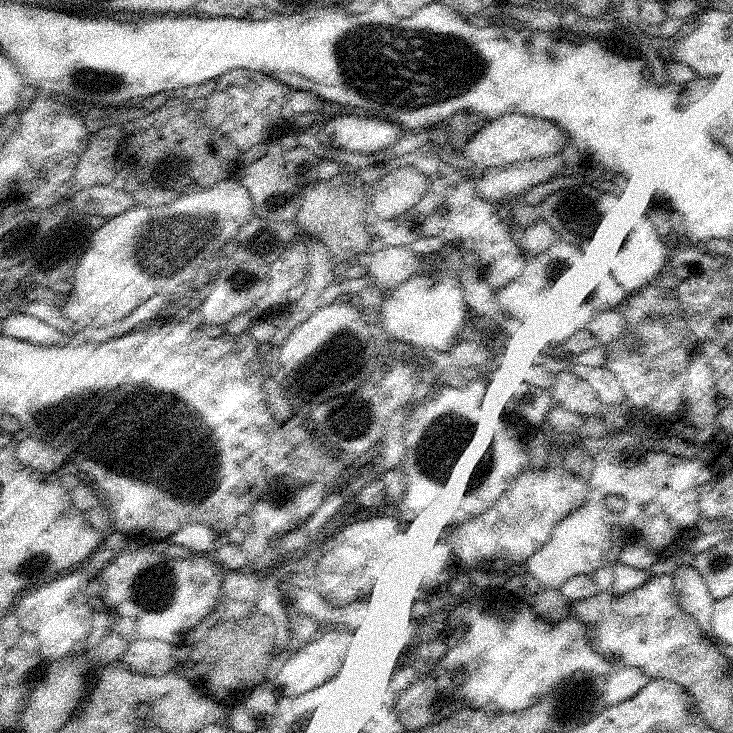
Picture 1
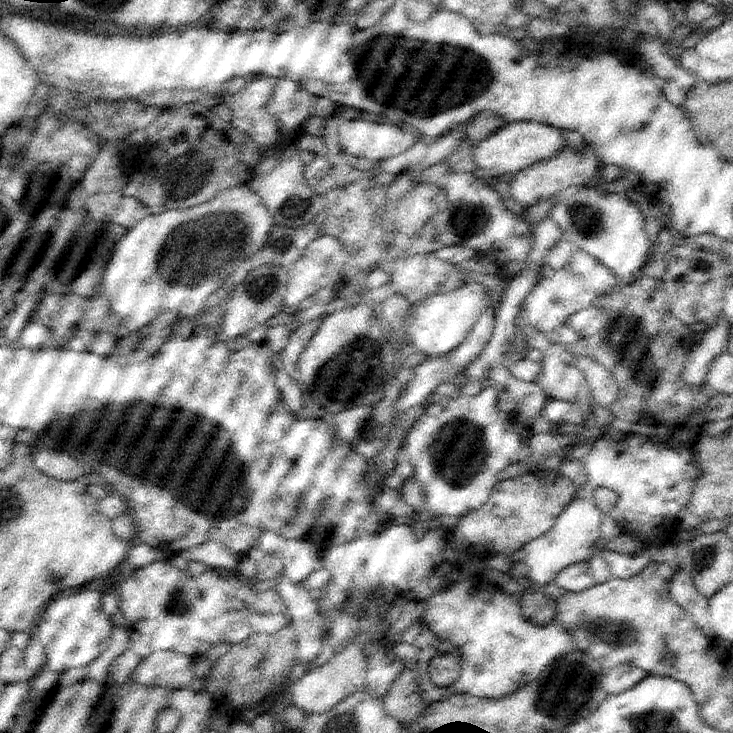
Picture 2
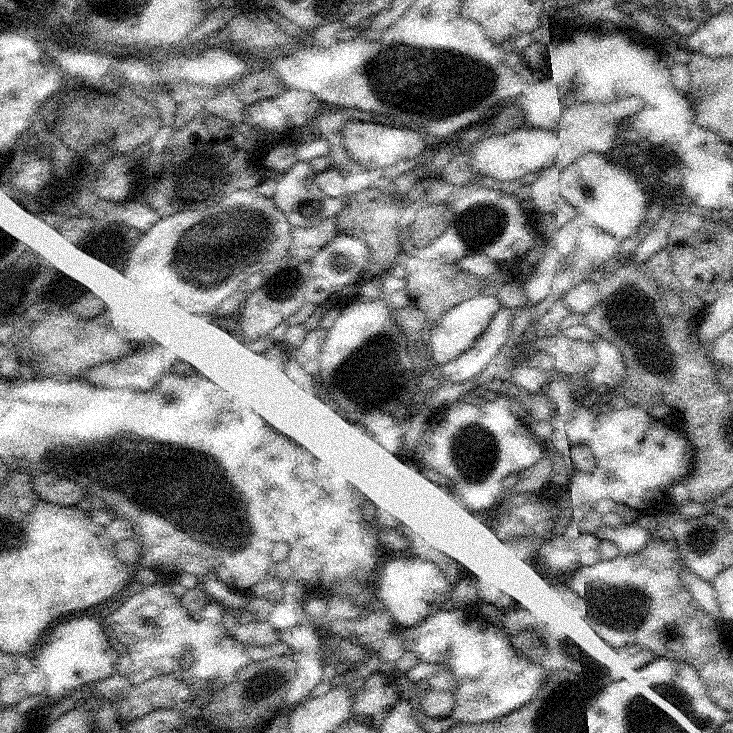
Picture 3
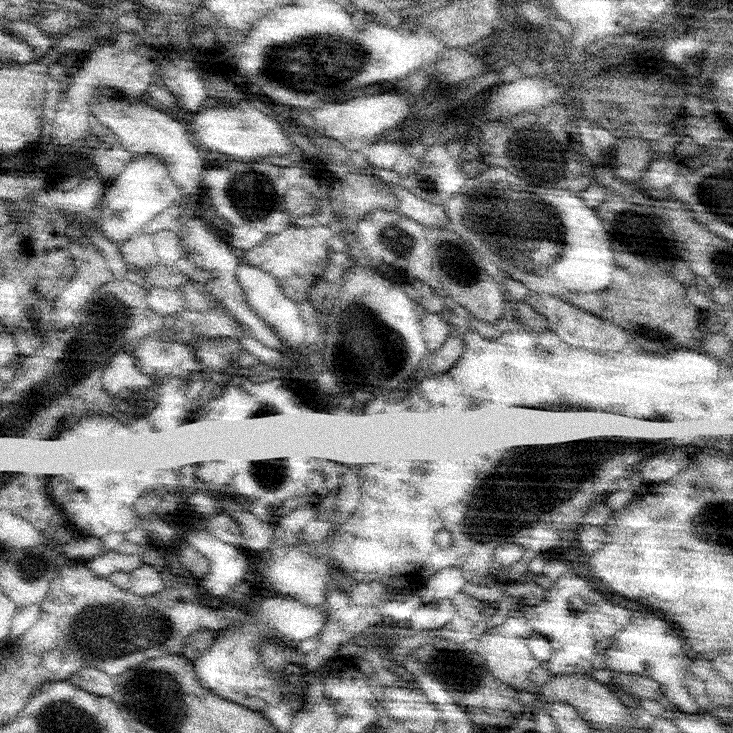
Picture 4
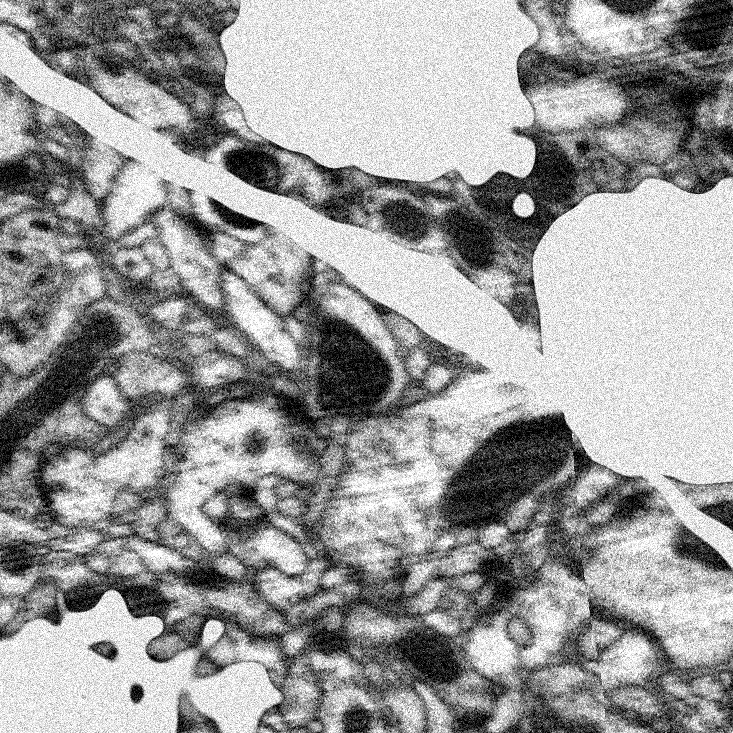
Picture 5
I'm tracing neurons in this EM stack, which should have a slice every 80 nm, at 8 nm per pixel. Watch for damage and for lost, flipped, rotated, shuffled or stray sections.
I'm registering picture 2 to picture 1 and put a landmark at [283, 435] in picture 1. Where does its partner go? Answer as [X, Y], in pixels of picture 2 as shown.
[298, 444]

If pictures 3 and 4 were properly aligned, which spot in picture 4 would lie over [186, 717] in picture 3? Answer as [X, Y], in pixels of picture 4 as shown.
[543, 709]

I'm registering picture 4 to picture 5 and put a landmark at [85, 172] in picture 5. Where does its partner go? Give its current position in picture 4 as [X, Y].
[93, 162]

